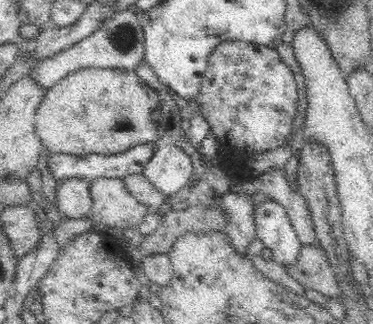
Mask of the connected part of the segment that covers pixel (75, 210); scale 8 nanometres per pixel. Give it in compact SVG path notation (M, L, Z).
M79 177L63 178L56 187L56 206L60 217L83 219L92 210L90 180Z

